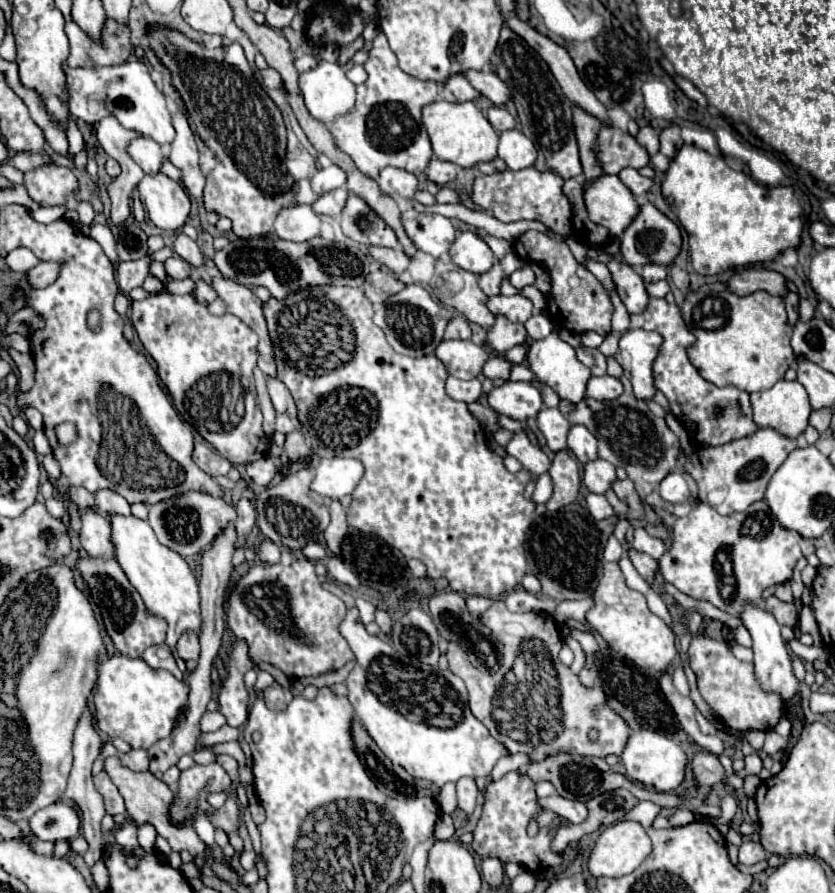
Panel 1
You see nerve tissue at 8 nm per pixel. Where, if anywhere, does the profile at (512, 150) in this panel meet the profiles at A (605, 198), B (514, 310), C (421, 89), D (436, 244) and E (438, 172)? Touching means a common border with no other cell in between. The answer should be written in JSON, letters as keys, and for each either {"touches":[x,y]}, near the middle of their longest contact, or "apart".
{"A":"apart","B":"apart","C":"apart","D":"apart","E":"apart"}

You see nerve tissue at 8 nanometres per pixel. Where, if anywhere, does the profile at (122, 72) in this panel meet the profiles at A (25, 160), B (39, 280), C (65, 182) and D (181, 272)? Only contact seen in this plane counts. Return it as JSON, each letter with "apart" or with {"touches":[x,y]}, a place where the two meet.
{"A":"apart","B":"apart","C":"apart","D":"apart"}

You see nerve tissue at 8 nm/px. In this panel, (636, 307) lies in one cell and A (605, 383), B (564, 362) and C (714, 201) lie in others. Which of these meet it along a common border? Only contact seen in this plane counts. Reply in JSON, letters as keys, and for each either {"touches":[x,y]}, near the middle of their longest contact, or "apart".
{"A":"apart","B":"apart","C":"apart"}

